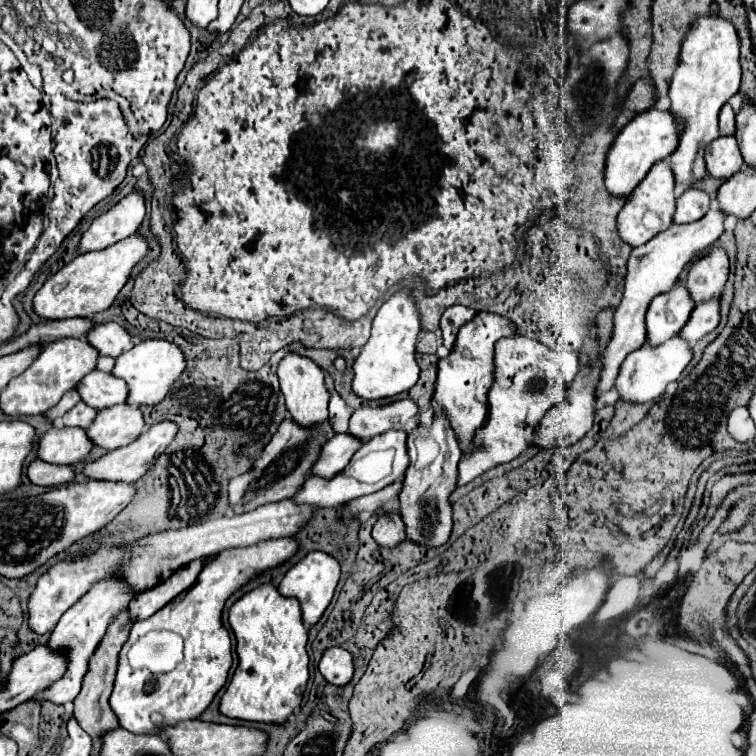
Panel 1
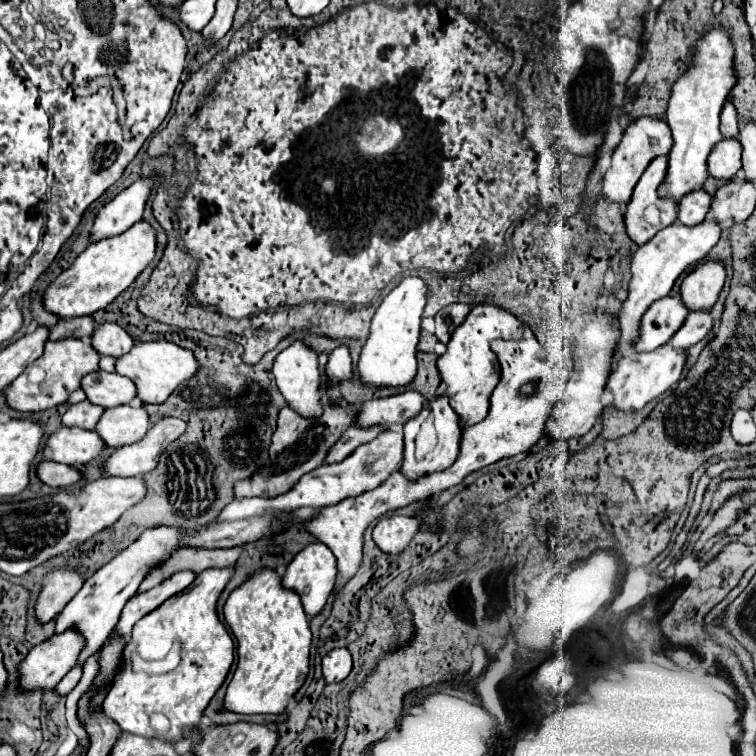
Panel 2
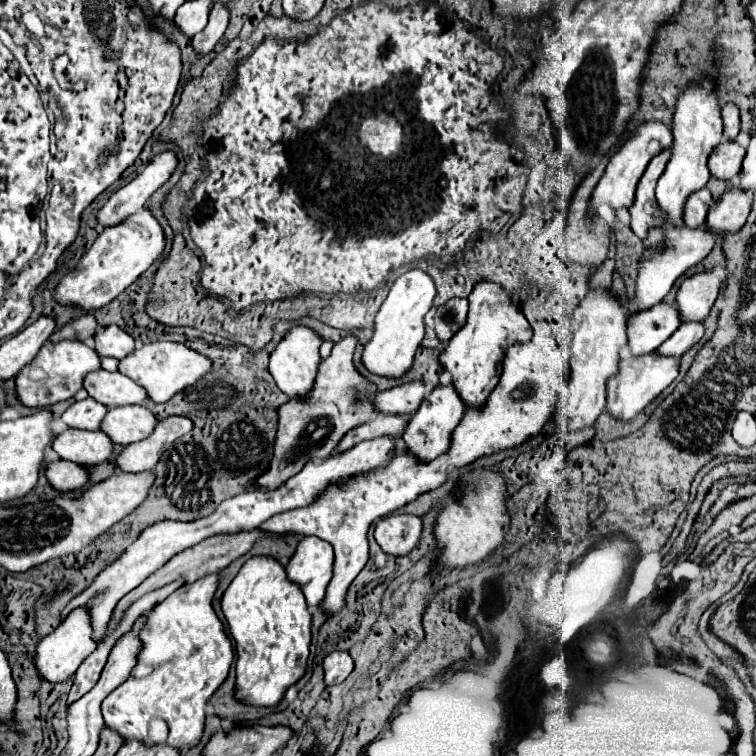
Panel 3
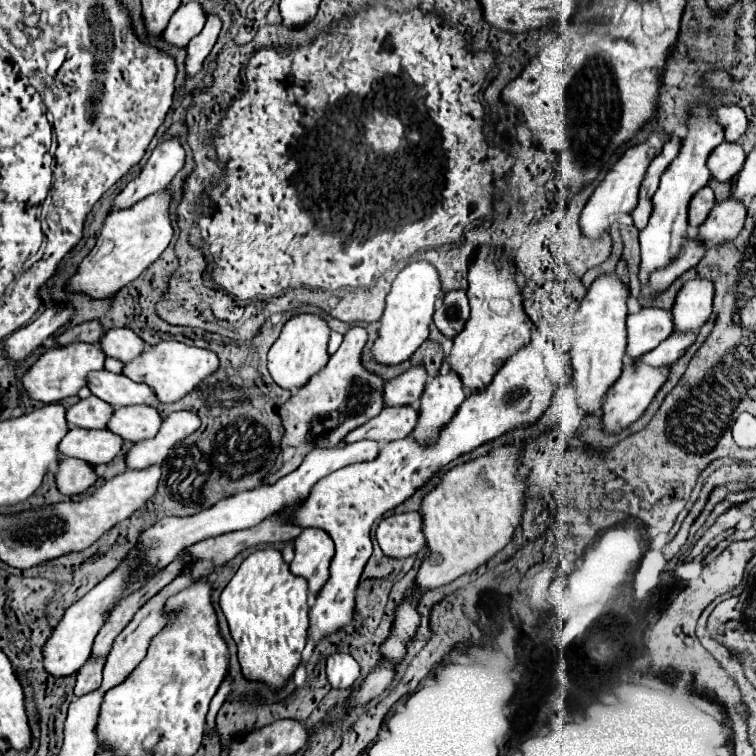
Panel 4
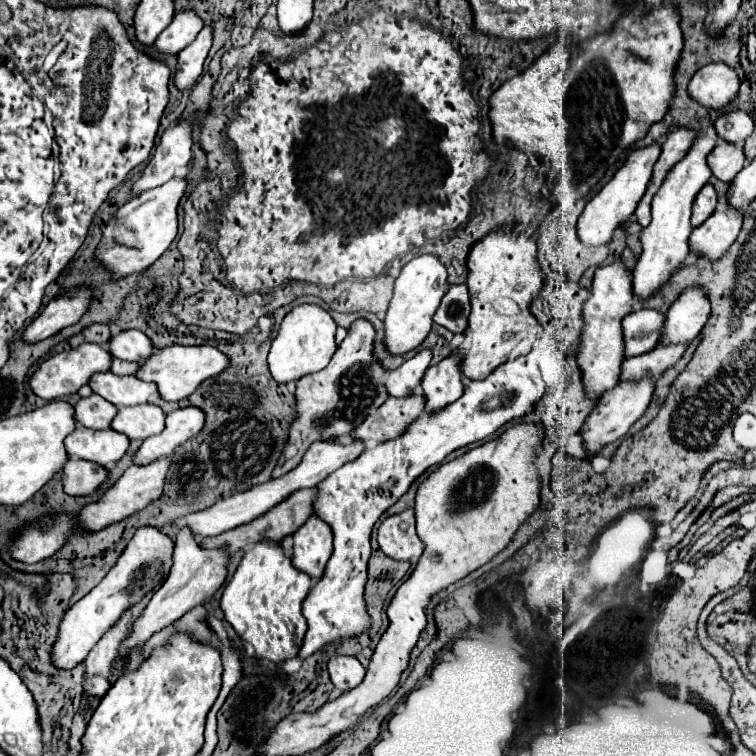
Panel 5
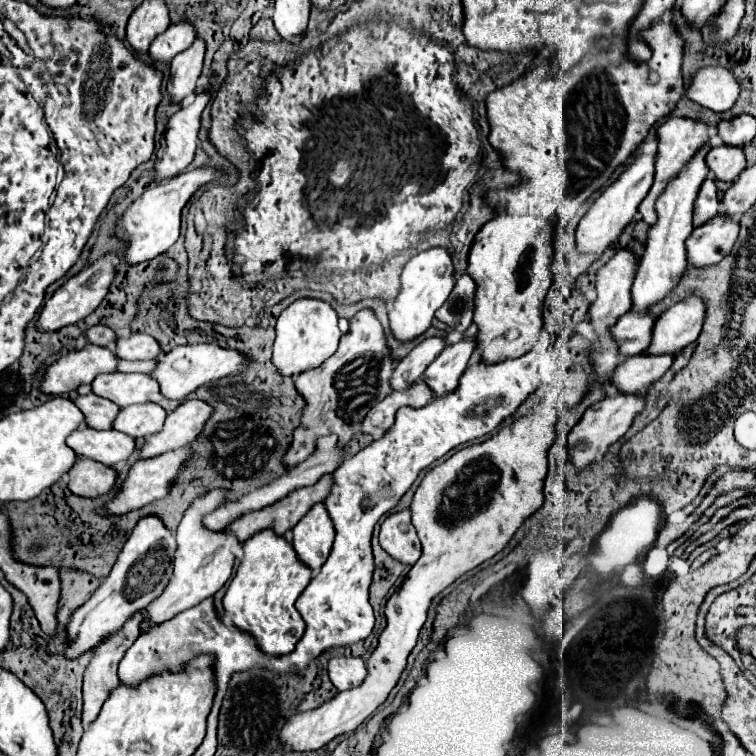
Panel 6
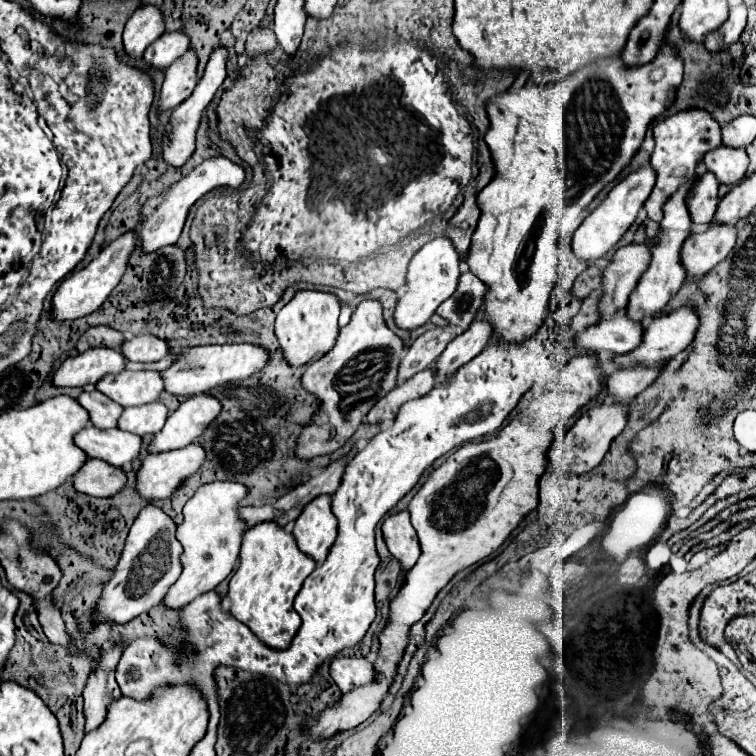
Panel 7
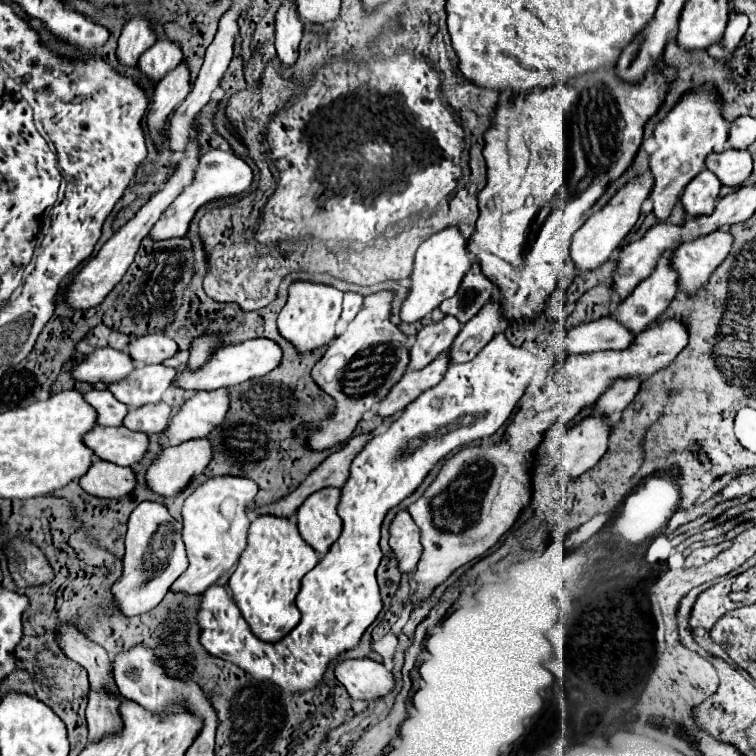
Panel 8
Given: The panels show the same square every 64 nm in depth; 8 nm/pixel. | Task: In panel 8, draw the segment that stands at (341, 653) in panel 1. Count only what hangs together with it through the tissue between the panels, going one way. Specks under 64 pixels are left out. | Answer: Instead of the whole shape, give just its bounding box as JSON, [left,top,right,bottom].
[334,658,394,700]

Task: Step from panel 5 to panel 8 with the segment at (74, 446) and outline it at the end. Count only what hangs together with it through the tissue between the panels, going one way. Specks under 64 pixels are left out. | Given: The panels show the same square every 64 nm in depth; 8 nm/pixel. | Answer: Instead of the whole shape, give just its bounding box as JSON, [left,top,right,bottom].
[84,426,148,466]

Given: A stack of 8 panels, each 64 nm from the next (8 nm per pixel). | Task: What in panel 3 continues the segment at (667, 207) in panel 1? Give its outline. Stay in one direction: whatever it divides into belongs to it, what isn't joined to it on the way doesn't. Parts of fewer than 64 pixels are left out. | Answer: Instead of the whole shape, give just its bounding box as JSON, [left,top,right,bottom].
[628,150,670,240]

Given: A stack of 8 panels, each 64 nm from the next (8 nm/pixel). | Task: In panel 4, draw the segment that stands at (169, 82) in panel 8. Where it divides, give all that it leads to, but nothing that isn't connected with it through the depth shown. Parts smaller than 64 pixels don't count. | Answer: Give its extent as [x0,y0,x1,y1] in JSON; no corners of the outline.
[186,14,222,76]

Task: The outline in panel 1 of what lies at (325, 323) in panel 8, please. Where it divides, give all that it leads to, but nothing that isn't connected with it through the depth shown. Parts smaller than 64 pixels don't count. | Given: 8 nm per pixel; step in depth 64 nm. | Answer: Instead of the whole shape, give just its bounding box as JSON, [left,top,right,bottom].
[278,352,330,428]

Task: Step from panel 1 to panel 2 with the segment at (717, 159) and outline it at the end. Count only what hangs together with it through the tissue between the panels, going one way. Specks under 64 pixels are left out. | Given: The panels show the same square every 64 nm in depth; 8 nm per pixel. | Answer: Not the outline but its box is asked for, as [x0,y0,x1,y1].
[708,138,742,180]

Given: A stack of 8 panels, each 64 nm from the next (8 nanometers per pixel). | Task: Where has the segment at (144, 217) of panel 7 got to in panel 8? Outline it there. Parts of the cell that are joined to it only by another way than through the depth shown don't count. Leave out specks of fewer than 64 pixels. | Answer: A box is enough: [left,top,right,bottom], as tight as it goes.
[148,150,252,240]

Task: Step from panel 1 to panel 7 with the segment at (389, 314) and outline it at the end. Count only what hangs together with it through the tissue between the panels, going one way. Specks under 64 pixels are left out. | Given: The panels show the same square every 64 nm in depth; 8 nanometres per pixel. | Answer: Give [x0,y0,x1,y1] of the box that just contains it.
[394,238,460,330]

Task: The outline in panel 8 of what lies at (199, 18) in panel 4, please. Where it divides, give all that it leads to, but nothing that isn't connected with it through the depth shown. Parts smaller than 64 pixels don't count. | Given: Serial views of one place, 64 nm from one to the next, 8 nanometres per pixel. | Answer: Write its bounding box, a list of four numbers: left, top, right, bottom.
[138,40,184,82]

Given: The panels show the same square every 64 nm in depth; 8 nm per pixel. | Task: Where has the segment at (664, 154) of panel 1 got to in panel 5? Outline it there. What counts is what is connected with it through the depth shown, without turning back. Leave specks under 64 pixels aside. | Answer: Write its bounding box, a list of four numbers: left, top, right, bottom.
[578,142,660,246]

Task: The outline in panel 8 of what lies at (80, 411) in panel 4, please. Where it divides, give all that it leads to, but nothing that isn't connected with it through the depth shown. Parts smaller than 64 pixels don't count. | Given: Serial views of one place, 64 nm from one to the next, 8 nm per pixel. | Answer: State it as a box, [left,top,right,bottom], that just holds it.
[84,390,128,426]

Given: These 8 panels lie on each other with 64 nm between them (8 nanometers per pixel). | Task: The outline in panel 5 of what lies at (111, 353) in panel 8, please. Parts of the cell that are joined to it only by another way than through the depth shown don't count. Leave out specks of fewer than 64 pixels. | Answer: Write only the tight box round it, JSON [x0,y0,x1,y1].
[30,344,110,400]

